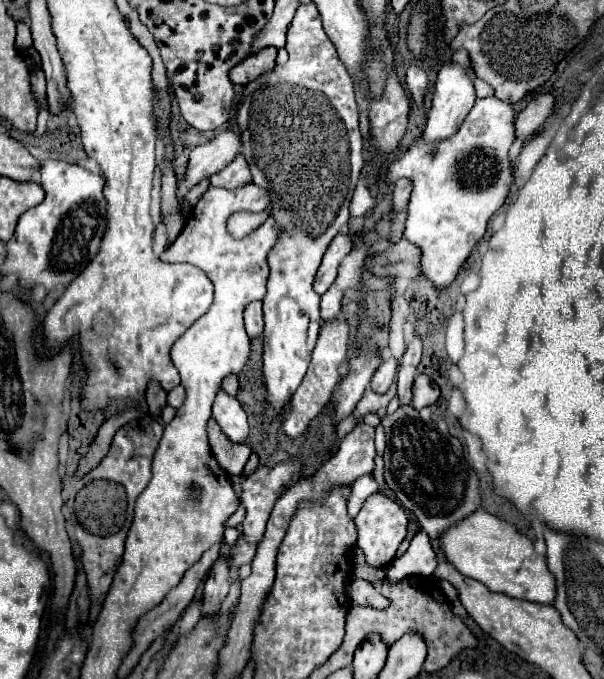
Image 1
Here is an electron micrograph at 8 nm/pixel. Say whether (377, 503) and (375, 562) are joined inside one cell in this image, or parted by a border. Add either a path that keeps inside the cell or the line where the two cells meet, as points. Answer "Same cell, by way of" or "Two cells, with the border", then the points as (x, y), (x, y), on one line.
Same cell, by way of (385, 526), (373, 556)

